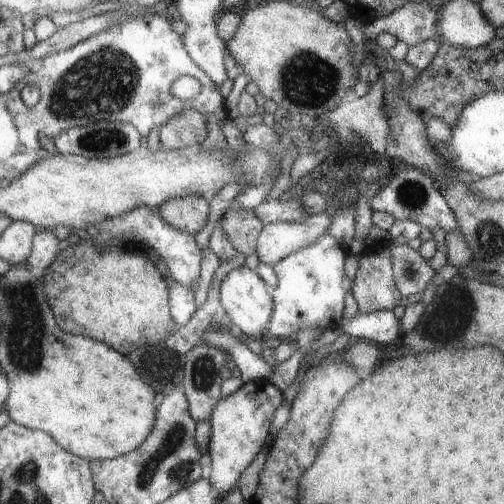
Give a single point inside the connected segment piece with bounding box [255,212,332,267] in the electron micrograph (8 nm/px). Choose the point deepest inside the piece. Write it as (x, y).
(275, 240)

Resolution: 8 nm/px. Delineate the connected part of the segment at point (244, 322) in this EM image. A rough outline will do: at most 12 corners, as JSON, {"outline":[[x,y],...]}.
{"outline":[[254,270],[227,272],[219,313],[244,338],[259,339],[272,290]]}

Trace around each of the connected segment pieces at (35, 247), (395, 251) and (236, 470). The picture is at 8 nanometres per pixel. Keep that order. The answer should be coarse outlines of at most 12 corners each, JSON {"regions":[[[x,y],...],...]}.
{"regions":[[[50,229],[31,239],[23,265],[38,274],[56,260],[62,246]],[[388,244],[400,297],[420,294],[435,274],[406,245]],[[245,382],[210,412],[210,487],[226,496],[259,454],[282,394]]]}

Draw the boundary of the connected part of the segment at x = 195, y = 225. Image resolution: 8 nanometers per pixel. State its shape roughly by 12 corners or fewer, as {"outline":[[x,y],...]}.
{"outline":[[199,195],[158,206],[165,224],[190,235],[203,228],[208,203]]}

